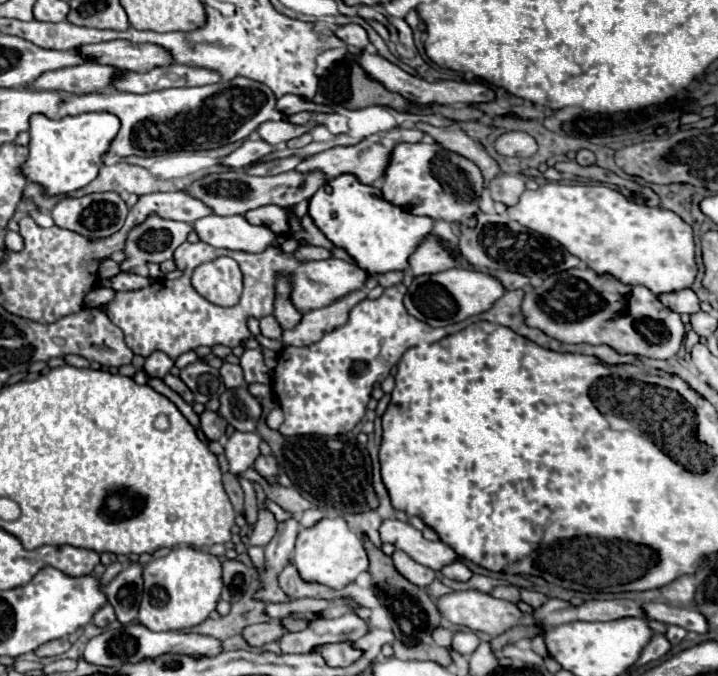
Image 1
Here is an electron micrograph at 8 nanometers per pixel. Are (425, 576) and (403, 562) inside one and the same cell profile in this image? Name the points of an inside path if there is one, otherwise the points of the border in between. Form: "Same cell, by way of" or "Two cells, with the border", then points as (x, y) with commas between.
Same cell, by way of (414, 574)

